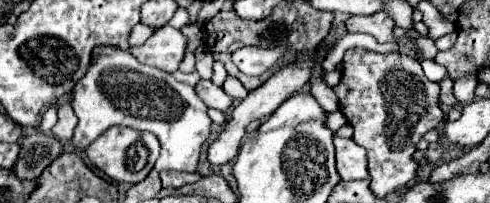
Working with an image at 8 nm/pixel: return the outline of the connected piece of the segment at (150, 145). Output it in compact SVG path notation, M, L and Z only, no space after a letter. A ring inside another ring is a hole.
M124 126L108 128L108 132L104 132L104 136L92 142L86 150L88 160L108 178L112 178L114 182L130 182L130 184L142 182L148 176L146 172L154 168L158 154L160 154L160 142L156 140L156 136L152 136L150 132L136 132L134 128ZM138 142L144 144L150 152L148 164L140 172L130 172L126 166L126 154L128 148Z

